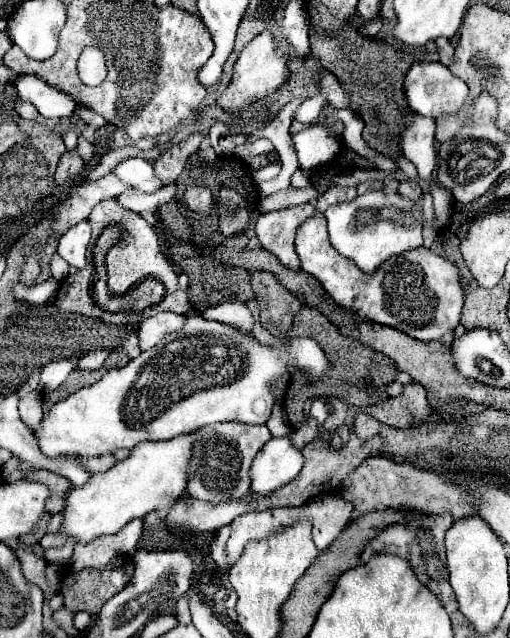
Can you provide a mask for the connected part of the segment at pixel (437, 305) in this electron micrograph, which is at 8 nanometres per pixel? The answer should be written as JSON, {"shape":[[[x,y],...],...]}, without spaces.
{"shape":[[[315,213],[309,221],[305,221],[297,229],[295,249],[297,249],[299,261],[301,261],[301,269],[307,271],[309,275],[317,277],[321,281],[323,289],[335,299],[337,305],[341,305],[345,309],[351,309],[351,311],[359,313],[361,317],[365,317],[365,319],[371,319],[371,321],[381,323],[381,325],[395,327],[395,329],[403,331],[405,335],[409,335],[413,339],[419,339],[419,341],[441,339],[447,331],[455,331],[455,327],[459,325],[463,299],[465,299],[463,287],[461,287],[461,279],[459,279],[459,271],[449,259],[439,257],[439,255],[431,253],[425,247],[417,247],[417,249],[401,253],[399,257],[391,257],[373,275],[365,275],[353,261],[341,257],[333,249],[333,245],[329,243],[329,237],[327,237],[325,217],[321,213]]]}

